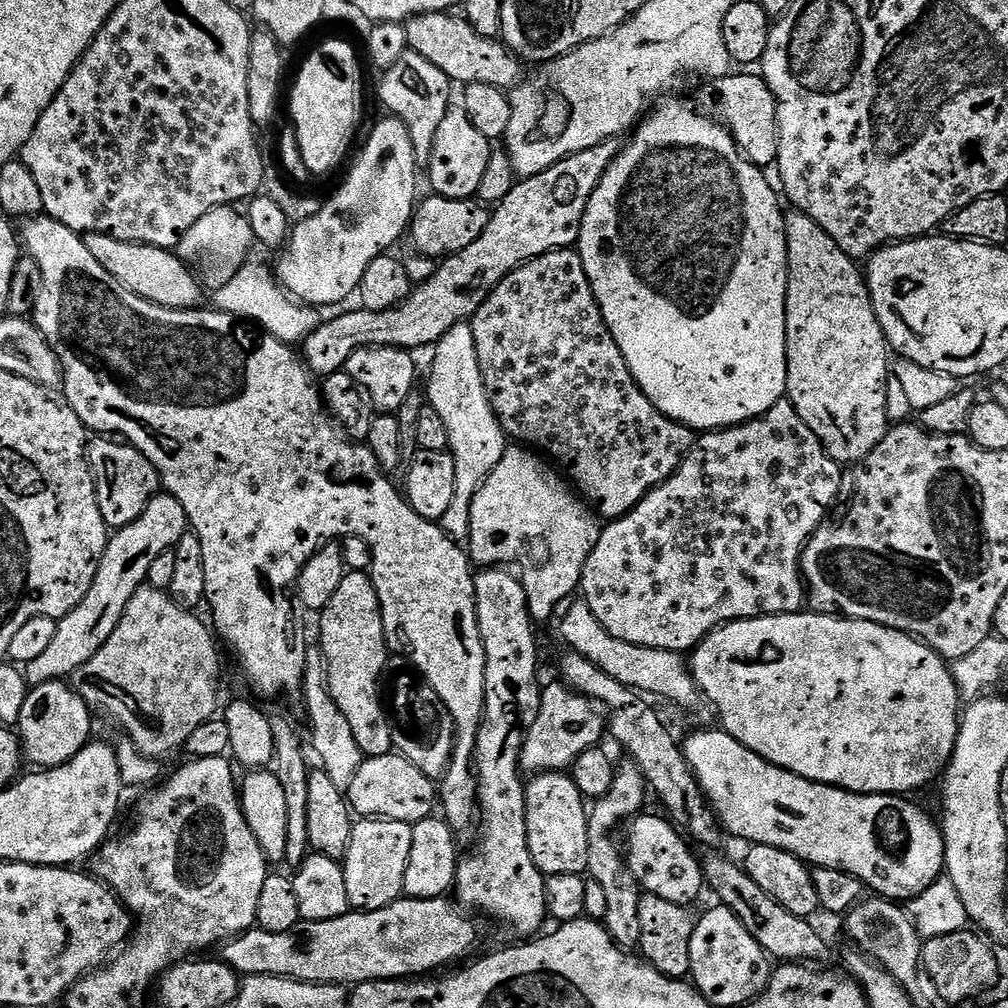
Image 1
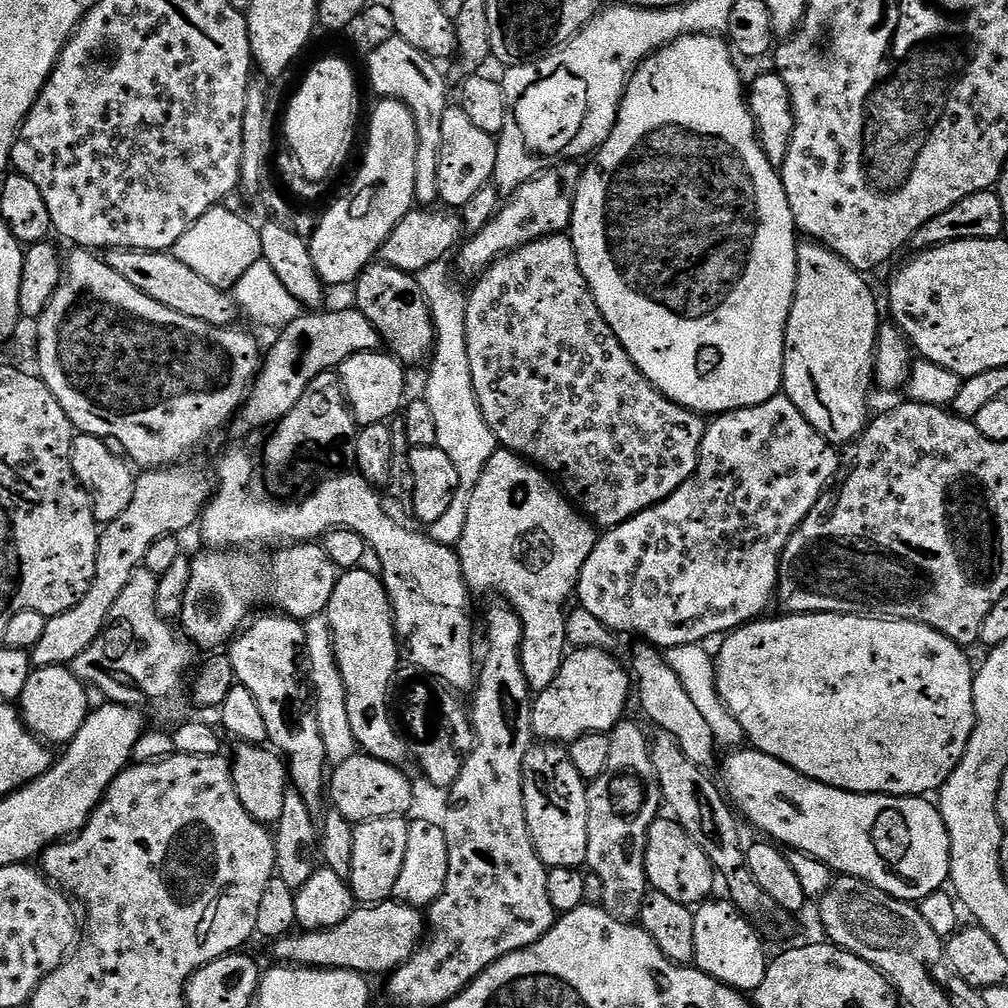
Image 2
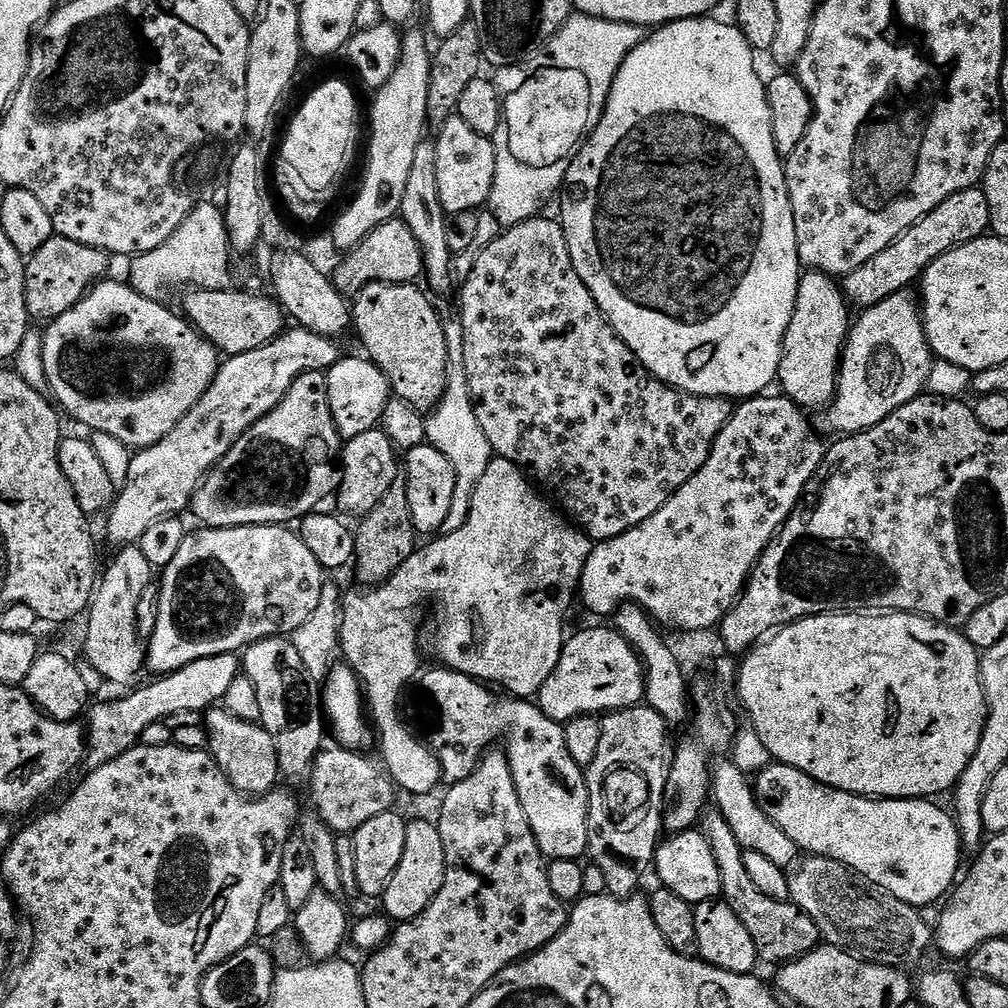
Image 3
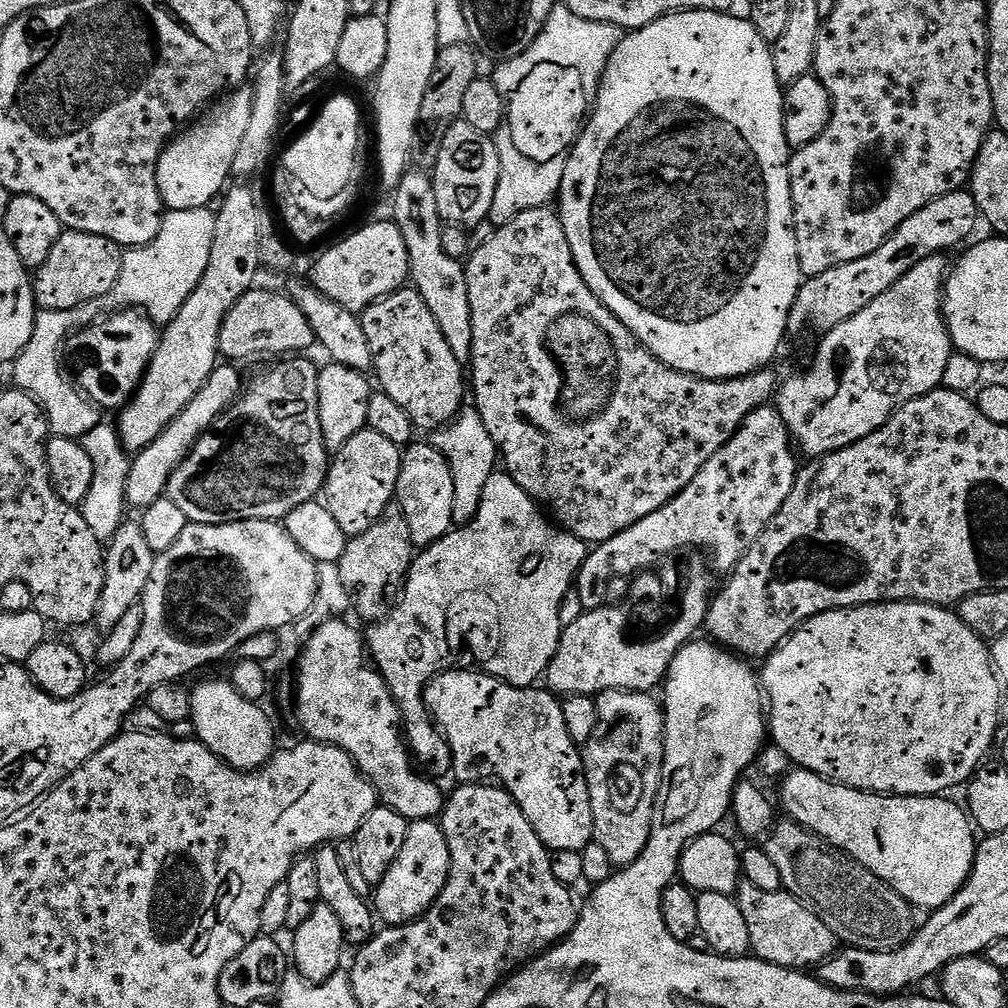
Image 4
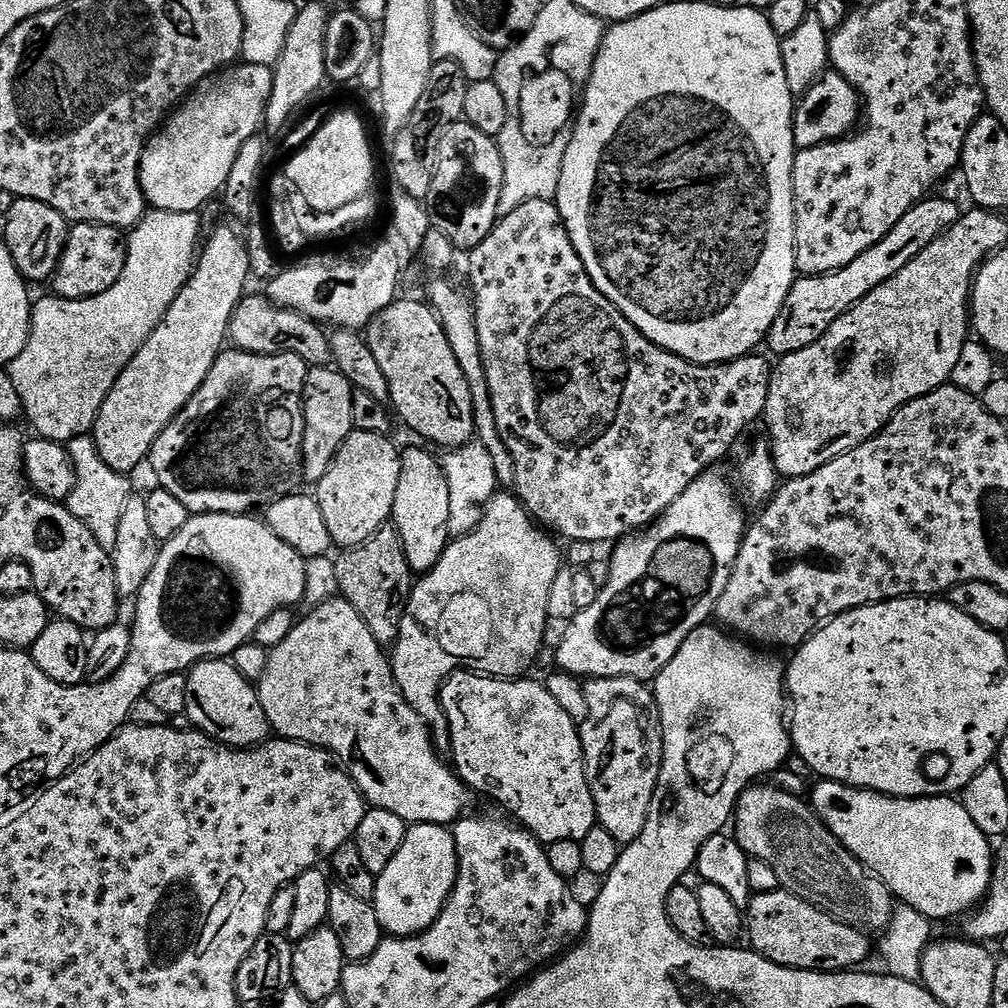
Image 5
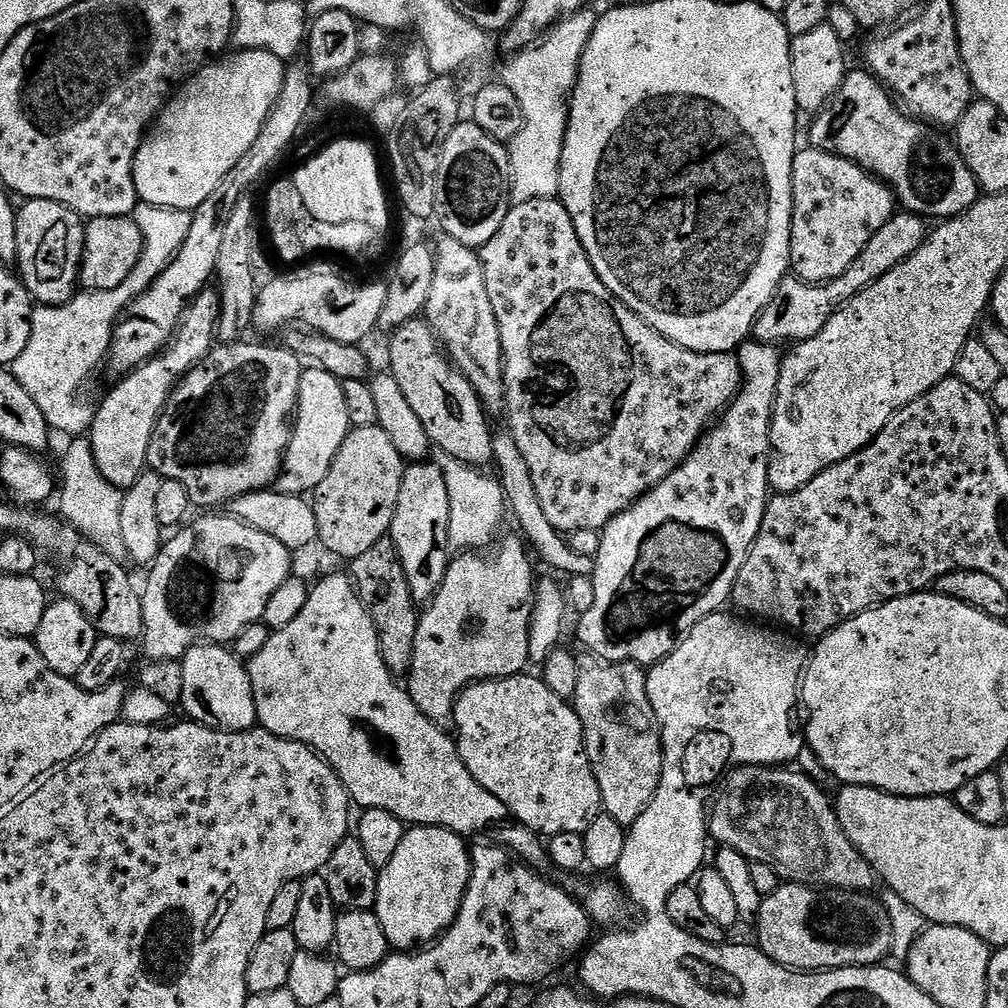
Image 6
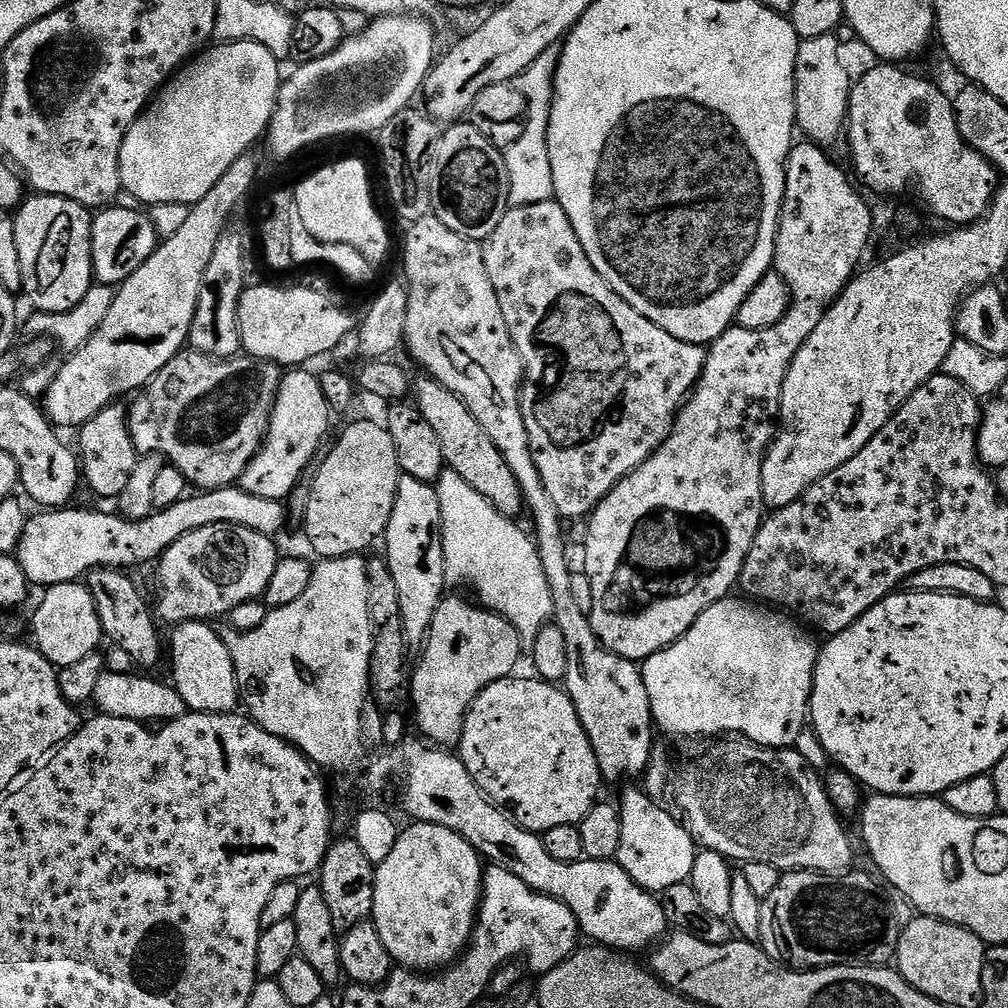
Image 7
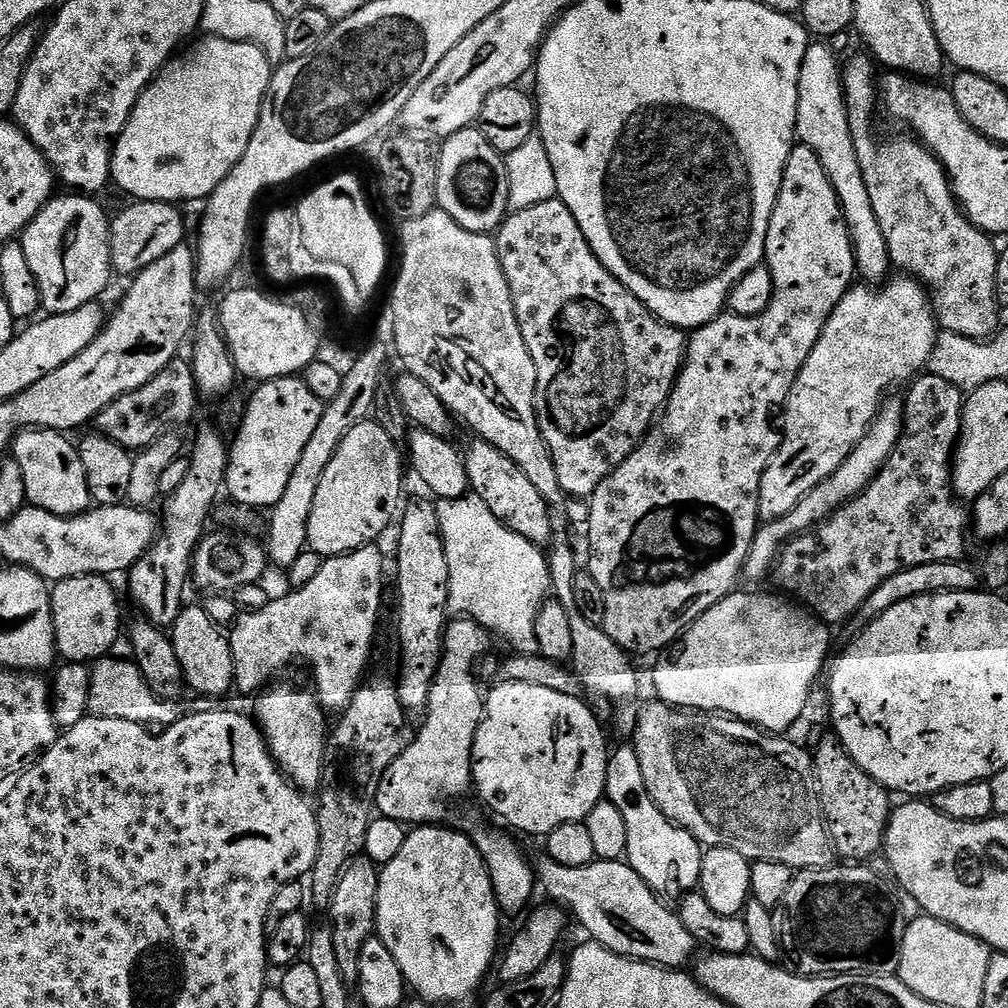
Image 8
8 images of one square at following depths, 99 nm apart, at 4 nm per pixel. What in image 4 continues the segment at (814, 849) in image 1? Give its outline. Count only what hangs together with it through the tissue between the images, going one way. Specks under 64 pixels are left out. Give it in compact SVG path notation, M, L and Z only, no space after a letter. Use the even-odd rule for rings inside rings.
M803 770L789 772L781 784L784 785L780 788L780 800L788 811L785 812L787 819L795 820L847 856L853 856L857 864L866 866L866 870L889 884L900 897L917 909L935 910L949 904L954 894L958 894L960 887L967 882L975 866L977 833L967 811L948 800L952 798L943 795L889 796L878 792L863 792Z

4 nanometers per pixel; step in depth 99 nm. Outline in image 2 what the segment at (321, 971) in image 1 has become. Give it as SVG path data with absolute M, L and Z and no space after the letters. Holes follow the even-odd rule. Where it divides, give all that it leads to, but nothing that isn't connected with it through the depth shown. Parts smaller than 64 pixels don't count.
M385 902L353 908L350 918L346 918L346 922L338 922L338 926L300 930L282 936L275 941L274 948L280 959L277 961L288 966L391 974L415 954L425 936L426 916L421 909L399 902Z

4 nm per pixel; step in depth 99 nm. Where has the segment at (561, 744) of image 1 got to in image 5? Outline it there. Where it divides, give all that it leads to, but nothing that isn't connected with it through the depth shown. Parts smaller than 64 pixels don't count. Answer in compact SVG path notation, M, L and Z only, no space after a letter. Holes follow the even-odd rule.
M709 470L703 472L701 476L697 476L696 480L690 482L690 486L686 486L686 490L682 490L680 497L659 516L651 527L641 531L639 535L629 534L625 536L623 540L613 547L616 549L612 552L612 565L608 568L608 581L605 584L603 581L602 587L594 598L594 606L575 613L577 616L569 622L568 629L564 632L564 641L556 648L555 667L559 671L569 672L577 678L591 678L594 680L598 678L622 678L625 676L641 682L655 681L656 675L668 665L670 658L674 658L674 654L678 654L682 642L686 642L686 638L690 638L690 634L694 630L705 627L713 619L716 603L718 598L722 598L722 590L726 590L726 582L730 582L736 559L740 553L740 547L746 535L744 512L740 509L739 502L736 501L736 492L732 489L731 482L722 473L716 471L720 470Z

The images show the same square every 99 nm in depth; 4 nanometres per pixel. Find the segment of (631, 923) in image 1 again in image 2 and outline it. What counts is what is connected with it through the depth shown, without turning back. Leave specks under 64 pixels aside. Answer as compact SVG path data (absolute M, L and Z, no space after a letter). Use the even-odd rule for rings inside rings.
M625 718L610 733L610 759L606 771L588 784L588 862L587 867L602 878L602 907L612 917L629 922L639 919L642 902L649 889L646 874L646 846L650 826L661 815L662 797L658 774L654 770L649 733L644 733L631 718Z

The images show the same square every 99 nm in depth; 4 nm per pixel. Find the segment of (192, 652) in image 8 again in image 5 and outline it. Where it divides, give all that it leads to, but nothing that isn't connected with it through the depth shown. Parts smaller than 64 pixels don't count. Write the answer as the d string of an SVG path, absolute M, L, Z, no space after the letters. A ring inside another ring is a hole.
M231 659L200 660L189 668L186 684L185 713L193 720L195 731L203 732L217 745L247 750L269 739L266 710L262 710L257 685L242 675Z

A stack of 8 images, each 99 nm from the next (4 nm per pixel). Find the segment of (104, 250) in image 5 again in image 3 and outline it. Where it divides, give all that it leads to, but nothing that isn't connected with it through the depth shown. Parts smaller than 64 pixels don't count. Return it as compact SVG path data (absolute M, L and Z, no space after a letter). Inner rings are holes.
M53 234L34 255L27 257L24 265L24 293L29 317L33 321L51 322L66 314L66 310L74 307L91 290L93 284L109 275L108 260L110 261L109 253L103 252L100 248L91 248L82 242L74 242L70 238Z

